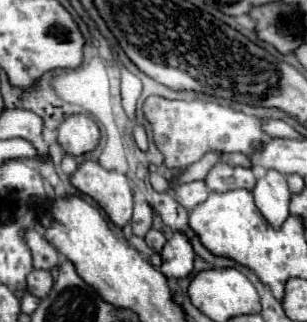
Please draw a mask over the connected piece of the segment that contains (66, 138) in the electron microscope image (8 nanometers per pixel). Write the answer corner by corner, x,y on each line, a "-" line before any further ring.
71,115
59,125
59,145
69,155
83,155
97,147
99,127
89,115

